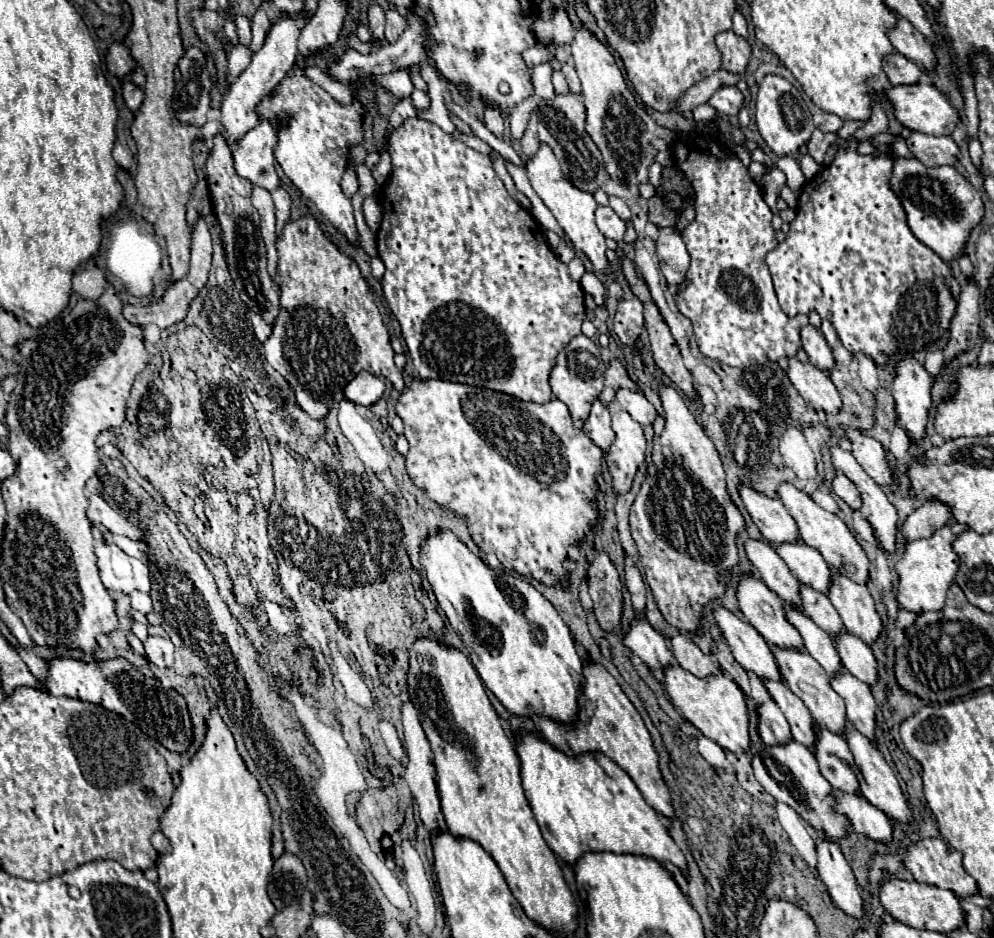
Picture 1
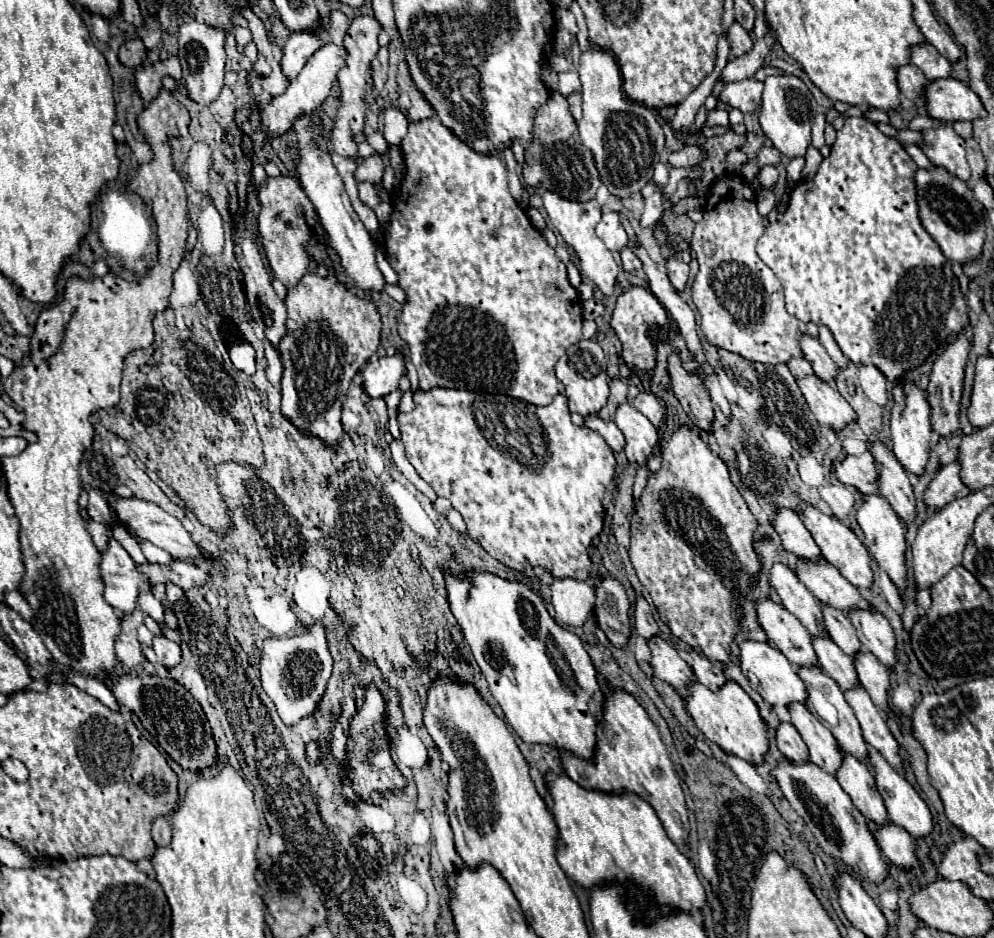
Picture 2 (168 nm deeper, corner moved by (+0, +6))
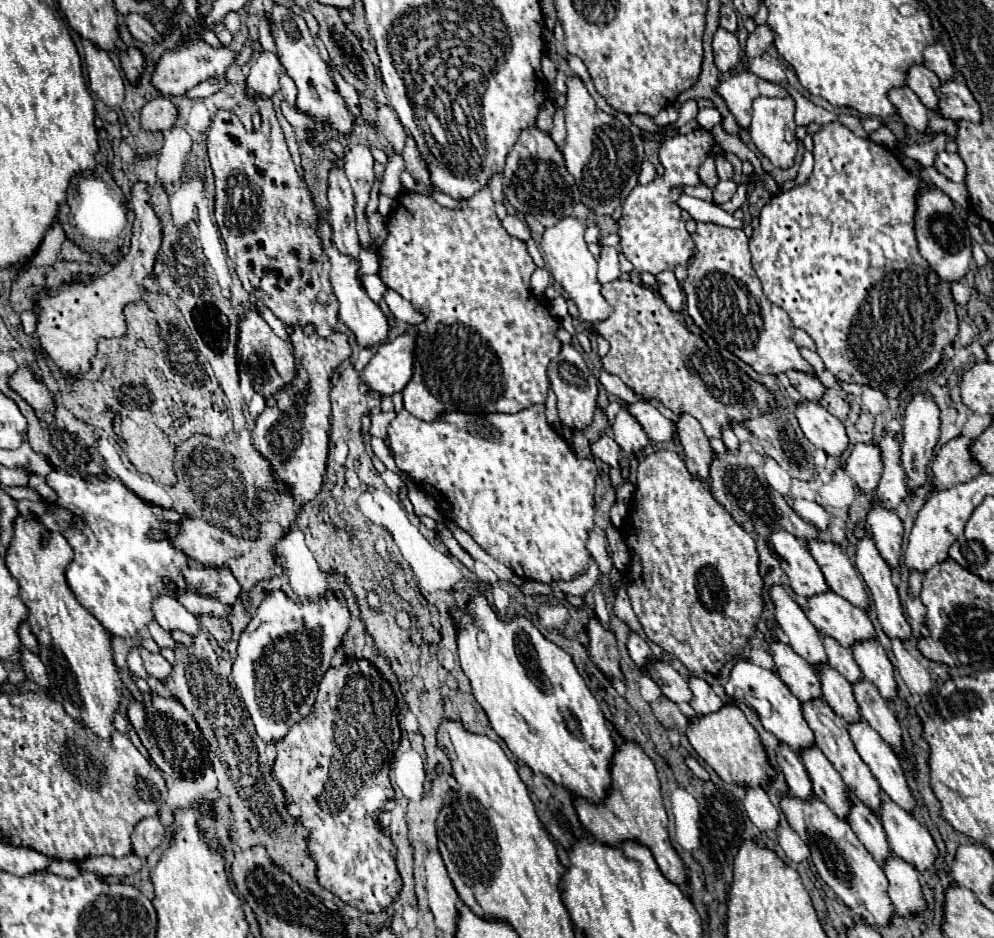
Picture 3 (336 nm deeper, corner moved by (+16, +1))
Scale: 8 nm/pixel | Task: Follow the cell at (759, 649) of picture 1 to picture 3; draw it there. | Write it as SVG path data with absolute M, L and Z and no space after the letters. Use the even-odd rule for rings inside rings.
M738 661L730 673L728 683L724 685L724 691L730 699L742 699L748 707L758 711L758 717L772 735L776 735L778 741L792 747L796 753L802 753L810 747L814 747L812 729L808 723L804 723L804 715L800 711L800 701L792 695L792 691L782 683L778 673L772 673L768 669L762 669L750 661Z

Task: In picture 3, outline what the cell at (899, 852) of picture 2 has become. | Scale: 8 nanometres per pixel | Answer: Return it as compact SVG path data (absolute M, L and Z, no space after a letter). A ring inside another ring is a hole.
M892 855L884 863L884 873L890 883L888 895L890 895L898 915L912 919L912 917L928 911L928 905L926 905L926 899L922 893L920 873L912 865L908 865L900 857Z

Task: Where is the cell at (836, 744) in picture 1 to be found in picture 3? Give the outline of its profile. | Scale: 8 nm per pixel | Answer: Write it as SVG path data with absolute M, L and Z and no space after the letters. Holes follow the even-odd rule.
M852 797L852 809L848 815L848 823L850 823L852 831L856 833L856 837L864 843L868 853L882 867L884 861L888 859L888 855L892 855L892 851L888 847L886 833L884 833L880 819L864 803L860 803L856 797Z

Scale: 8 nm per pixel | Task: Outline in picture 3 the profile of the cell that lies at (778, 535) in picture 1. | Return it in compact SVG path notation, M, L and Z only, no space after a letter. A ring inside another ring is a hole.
M788 531L772 533L770 551L782 563L782 569L790 579L790 587L798 595L812 597L830 589L806 545L800 545L800 541Z

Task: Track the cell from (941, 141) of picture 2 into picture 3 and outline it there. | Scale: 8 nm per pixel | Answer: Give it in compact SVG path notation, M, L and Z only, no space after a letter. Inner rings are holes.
M942 151L936 157L936 171L942 173L944 177L948 177L950 181L962 183L966 179L966 167L964 167L964 161L960 159L958 153L946 153L946 151Z

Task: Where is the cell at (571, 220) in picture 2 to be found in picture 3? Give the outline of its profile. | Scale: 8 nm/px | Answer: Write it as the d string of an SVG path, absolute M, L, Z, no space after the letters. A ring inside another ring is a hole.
M566 217L558 225L554 225L554 227L550 227L550 229L544 231L540 247L542 247L544 259L546 259L548 267L550 267L552 277L562 285L562 289L576 303L578 315L580 315L578 321L586 329L596 331L594 325L600 323L600 321L604 321L612 313L612 307L610 307L610 303L600 293L600 283L596 279L596 259L592 257L592 253L586 247L584 225L578 219L574 219L574 217Z

